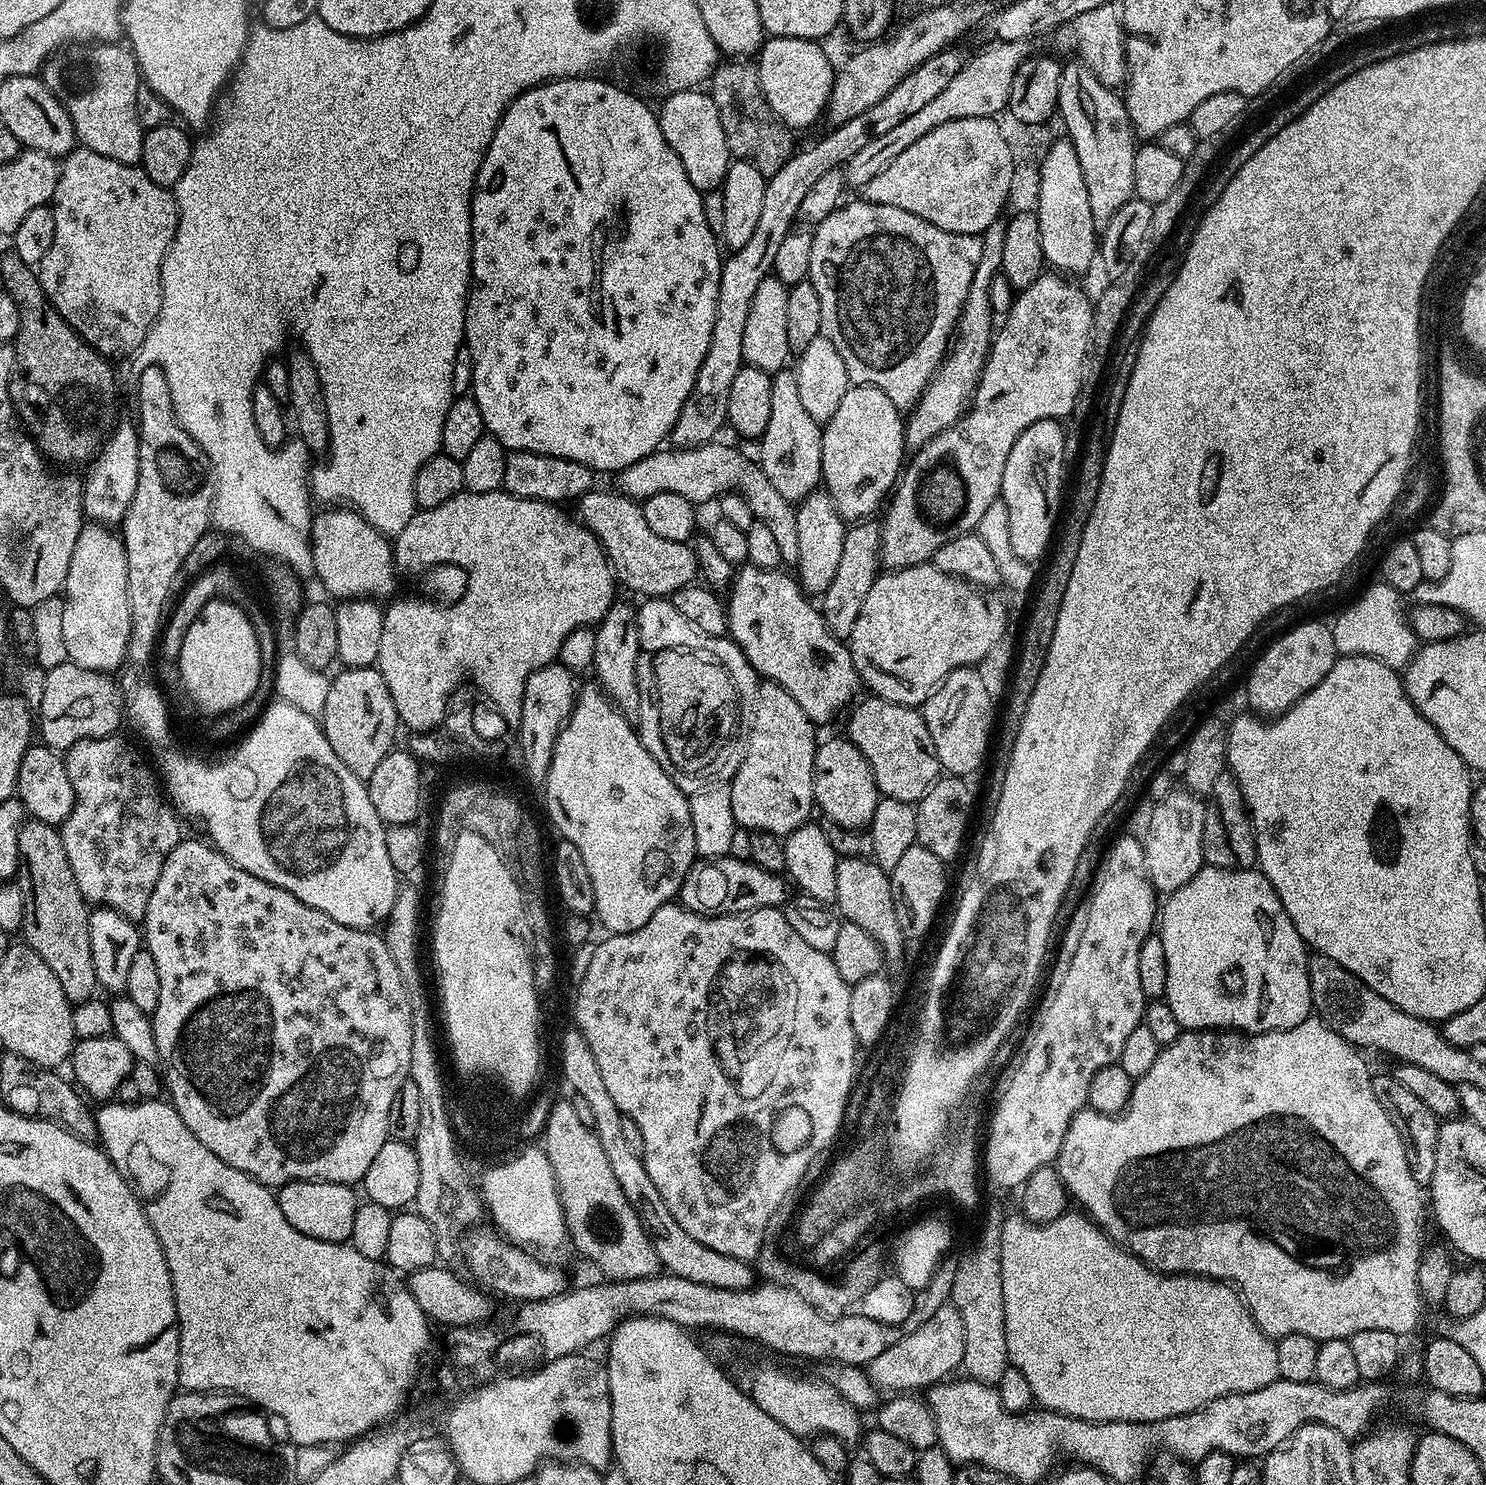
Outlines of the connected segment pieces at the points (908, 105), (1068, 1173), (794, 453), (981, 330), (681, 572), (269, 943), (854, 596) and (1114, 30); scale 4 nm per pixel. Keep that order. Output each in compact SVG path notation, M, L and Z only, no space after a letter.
M956 50L935 52L926 62L922 62L913 72L906 74L882 102L874 102L870 110L862 110L858 118L850 118L850 122L835 125L817 144L810 148L795 151L791 158L778 170L778 174L767 177L766 194L762 197L762 211L758 217L758 227L746 242L746 246L735 249L732 256L720 265L720 285L718 286L718 302L714 314L714 330L710 334L710 350L706 350L706 358L702 360L702 370L698 370L698 378L694 382L694 390L690 390L690 398L682 406L682 414L678 414L678 422L672 427L671 443L677 448L697 448L700 444L711 444L717 439L720 427L725 427L730 406L730 386L738 370L744 364L742 358L742 334L746 331L746 317L750 314L750 302L754 302L754 294L758 290L762 278L772 272L774 257L782 247L782 238L792 231L802 206L802 198L822 174L835 168L843 169L862 146L871 140L894 130L898 122L910 118L935 98L937 94L953 79L954 74L964 65L965 57L959 56Z
M1309 1018L1298 1022L1298 1026L1287 1028L1281 1032L1261 1032L1259 1034L1245 1034L1235 1030L1184 1030L1181 1031L1174 1042L1161 1047L1158 1058L1154 1058L1154 1066L1140 1080L1132 1085L1132 1096L1128 1100L1128 1105L1124 1111L1114 1116L1104 1116L1101 1112L1085 1110L1079 1112L1070 1122L1070 1126L1064 1135L1064 1145L1060 1151L1064 1165L1059 1165L1058 1171L1064 1186L1068 1190L1069 1197L1081 1204L1079 1207L1091 1219L1103 1228L1104 1233L1117 1244L1125 1247L1134 1255L1145 1260L1151 1268L1158 1272L1167 1272L1169 1274L1191 1274L1194 1276L1207 1276L1213 1280L1227 1281L1233 1285L1237 1292L1244 1298L1244 1303L1248 1305L1250 1314L1254 1322L1273 1338L1279 1338L1286 1334L1307 1334L1309 1338L1318 1341L1326 1340L1347 1340L1348 1337L1358 1334L1358 1330L1390 1330L1398 1337L1403 1337L1404 1332L1412 1332L1420 1324L1420 1315L1426 1307L1425 1301L1420 1295L1420 1286L1416 1281L1416 1267L1420 1264L1422 1253L1422 1243L1420 1244L1420 1235L1424 1232L1424 1212L1426 1216L1426 1196L1422 1193L1422 1186L1414 1182L1414 1174L1410 1174L1410 1166L1406 1162L1406 1150L1402 1146L1402 1138L1398 1130L1394 1130L1394 1122L1382 1110L1382 1102L1374 1098L1372 1089L1373 1073L1368 1072L1368 1064L1363 1060L1361 1053L1353 1048L1351 1044L1344 1041L1340 1035L1334 1031L1328 1024L1319 1018Z
M785 370L772 376L770 386L770 422L766 422L764 435L759 437L760 468L770 478L771 485L791 502L804 500L821 483L822 426L810 418L798 394L798 378L795 371Z
M1003 219L995 220L982 233L982 258L978 258L978 266L974 270L974 278L970 282L970 290L966 296L964 309L960 311L960 319L950 345L950 351L940 363L940 368L923 395L916 402L916 407L907 413L904 426L904 443L909 449L922 447L930 438L942 434L950 426L959 422L960 417L969 411L973 403L976 388L980 384L980 375L984 369L984 360L994 339L994 313L990 302L990 282L1001 275L1002 246L1006 243L1006 223Z
M593 490L580 497L578 501L580 513L578 513L578 516L584 527L591 529L593 534L599 538L617 581L623 587L625 585L630 591L642 594L641 597L649 599L669 597L682 586L690 584L699 573L695 549L689 543L671 542L667 541L666 538L659 537L647 525L644 509L637 501L631 500L629 496L621 496L619 491L611 491L599 492L599 490Z
M184 838L170 850L142 921L142 940L146 951L154 954L158 983L162 986L162 995L150 1019L167 1099L206 1150L222 1158L222 1162L234 1170L253 1176L259 1184L279 1186L295 1180L325 1180L359 1185L366 1170L370 1170L370 1162L374 1162L378 1150L382 1150L390 1138L390 1105L402 1082L409 1079L412 1007L402 974L379 931L334 922L330 914L322 914L322 910L298 902L294 894L262 878L254 878L254 874L246 874L246 870L230 862L230 858L223 856L211 843L201 840Z
M869 518L853 523L845 531L842 559L838 562L838 570L834 573L834 582L830 582L830 586L826 586L826 590L819 597L818 607L822 618L830 634L834 634L840 640L847 641L848 636L854 630L854 622L858 622L862 602L866 602L866 594L870 594L870 586L874 586L876 581L880 530L881 525L875 519Z
M1115 3L1098 6L1098 10L1086 10L1073 20L1060 24L1051 33L1056 43L1055 51L1073 52L1079 63L1092 71L1094 78L1106 87L1116 90L1125 83L1128 74L1128 59L1124 56L1124 23L1120 21L1120 10Z

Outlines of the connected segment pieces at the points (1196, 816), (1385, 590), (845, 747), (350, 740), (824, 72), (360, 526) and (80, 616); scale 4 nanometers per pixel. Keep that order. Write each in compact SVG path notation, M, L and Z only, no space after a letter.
M1173 788L1166 799L1153 805L1142 843L1147 873L1157 893L1172 895L1186 884L1204 866L1202 831L1205 826L1205 803L1185 788Z
M1375 583L1370 585L1349 608L1342 609L1337 614L1336 621L1331 621L1334 646L1340 656L1369 656L1386 666L1403 670L1412 662L1418 637L1408 622L1406 608L1400 605L1401 593L1389 584Z
M847 738L828 740L819 745L814 758L814 804L820 808L827 819L838 826L857 830L867 829L874 818L874 810L882 798L874 774L870 770L870 762Z
M379 667L344 668L336 677L333 675L326 690L326 706L318 720L334 754L342 758L346 770L353 772L359 780L367 782L378 762L393 751L395 744L392 743L398 729L396 707Z
M774 36L765 39L758 53L762 94L780 123L789 130L808 128L825 115L836 68L824 53L823 43L802 38Z
M332 506L327 510L329 512L317 515L312 521L315 579L320 579L337 601L371 598L380 602L383 596L395 597L398 569L389 537L348 506Z
M100 530L104 532L85 531L80 537L80 541L74 546L74 554L70 558L70 570L66 570L66 578L64 579L64 587L62 589L63 605L63 641L66 642L66 650L68 651L68 659L73 664L89 668L95 672L115 673L115 668L120 663L125 663L128 654L128 643L130 642L130 598L128 597L128 563L126 562L126 554L124 553L124 541L119 535L111 536L111 531Z

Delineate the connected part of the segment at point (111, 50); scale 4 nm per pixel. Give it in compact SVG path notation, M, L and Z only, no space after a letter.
M97 42L69 47L44 63L42 79L68 105L77 141L83 147L94 150L94 154L106 154L114 162L141 163L145 129L138 122L136 99L142 77L135 56L123 43Z

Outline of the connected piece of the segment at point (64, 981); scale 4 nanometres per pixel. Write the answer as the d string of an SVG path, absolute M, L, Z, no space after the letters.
M25 819L18 836L18 850L18 883L24 903L23 943L54 970L54 978L58 978L69 1002L78 1005L93 999L98 985L90 950L90 905L82 890L78 890L78 882L74 882L74 870L70 870L70 858L66 858L59 831L41 820Z

